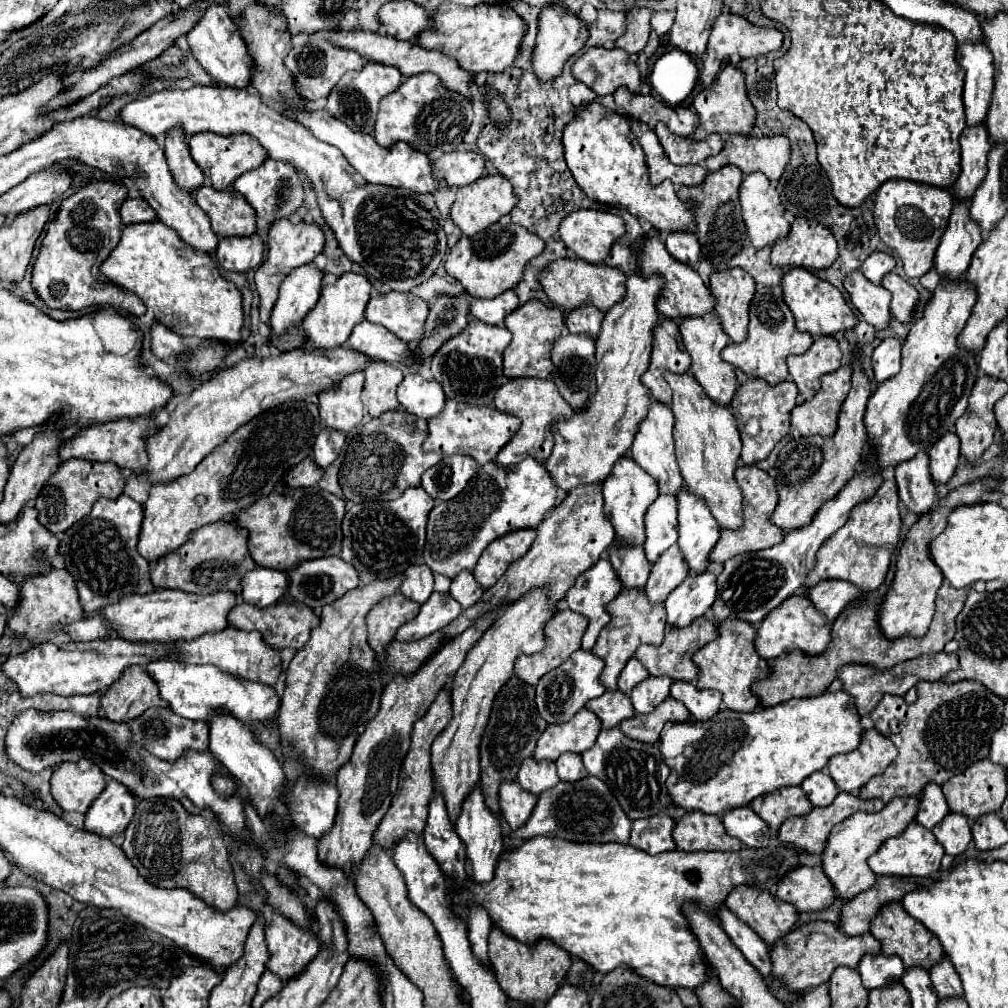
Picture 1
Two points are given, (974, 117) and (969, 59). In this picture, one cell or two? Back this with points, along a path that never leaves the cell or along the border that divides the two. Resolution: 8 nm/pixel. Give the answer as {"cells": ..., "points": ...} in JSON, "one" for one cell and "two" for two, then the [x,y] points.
{"cells":"one","points":[[973,114]]}

